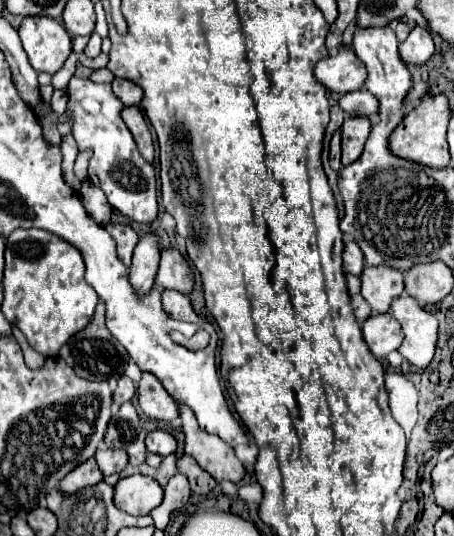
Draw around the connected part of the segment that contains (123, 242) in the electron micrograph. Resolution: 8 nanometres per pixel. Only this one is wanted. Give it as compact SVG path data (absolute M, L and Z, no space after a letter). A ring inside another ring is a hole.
M106 224L104 226L108 230L108 234L114 238L116 246L118 246L118 258L130 266L130 260L132 260L132 252L134 252L134 246L138 244L138 234L128 226L128 224Z

